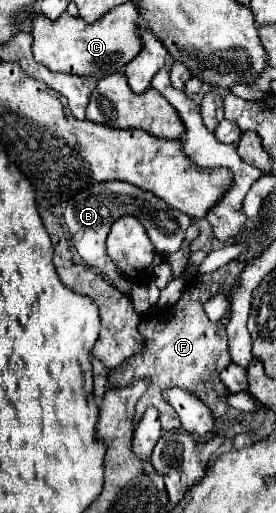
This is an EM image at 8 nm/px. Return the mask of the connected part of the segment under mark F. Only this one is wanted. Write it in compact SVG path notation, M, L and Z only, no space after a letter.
M230 261L228 265L224 265L212 273L198 275L186 287L186 291L182 293L180 301L174 307L154 311L152 315L144 315L140 319L138 329L146 341L144 349L140 353L136 353L134 357L130 357L128 361L124 361L120 367L110 369L110 377L108 377L108 383L112 387L128 385L128 381L138 379L138 377L150 377L152 379L152 385L148 387L148 391L142 395L142 399L136 405L136 421L142 417L146 407L152 405L160 411L160 421L162 421L164 431L180 429L178 415L174 413L170 403L162 397L162 393L172 389L172 387L182 387L182 389L200 398L206 403L206 407L212 411L212 415L216 419L226 413L226 409L228 409L228 405L224 401L226 389L220 381L222 369L228 367L232 361L230 353L228 353L226 325L214 325L206 317L202 305L210 299L210 293L216 293L218 289L226 289L226 295L230 295L230 289L236 283L238 275L242 273L244 265L246 263Z

